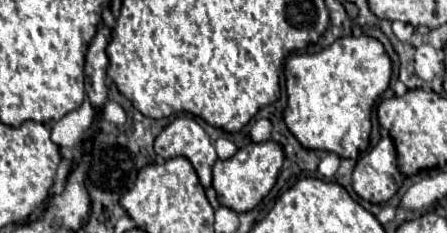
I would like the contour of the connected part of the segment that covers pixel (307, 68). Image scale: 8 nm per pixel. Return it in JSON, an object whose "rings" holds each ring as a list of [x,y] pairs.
{"rings":[[[369,35],[341,37],[315,55],[291,55],[285,63],[289,131],[307,149],[333,151],[339,157],[359,159],[369,145],[371,111],[375,99],[389,87],[391,59],[383,45]]]}

